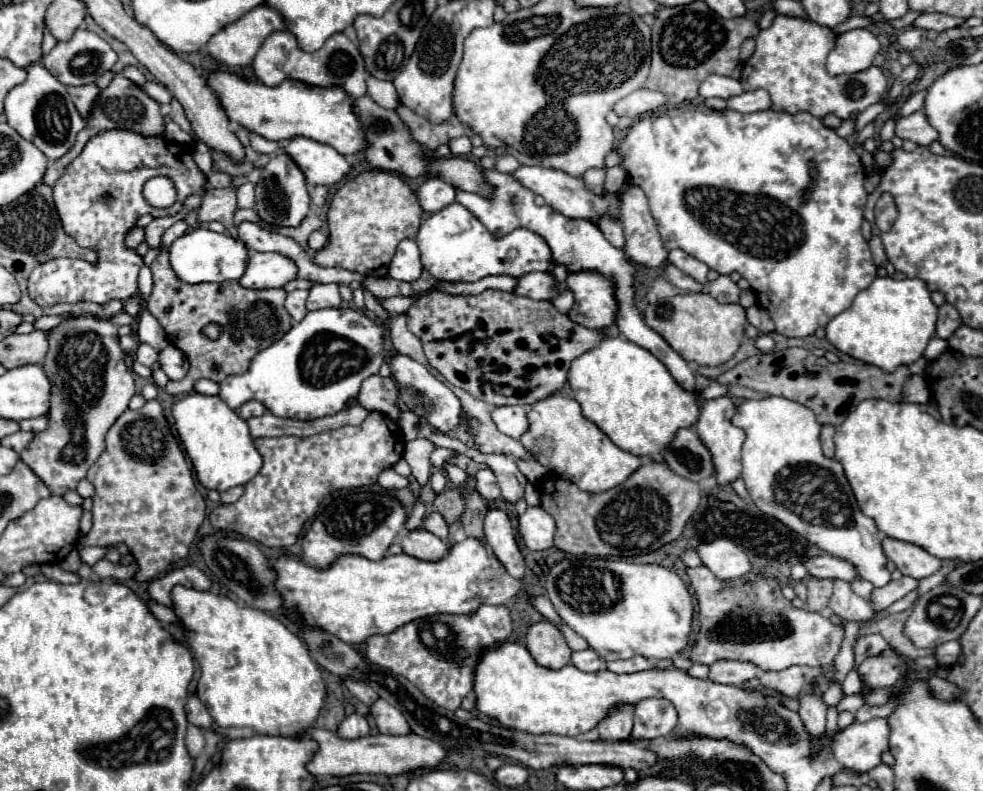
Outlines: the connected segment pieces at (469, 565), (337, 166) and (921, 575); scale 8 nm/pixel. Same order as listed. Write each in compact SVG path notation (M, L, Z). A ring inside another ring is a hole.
M471 537L461 543L455 543L449 555L435 563L421 561L405 553L387 555L381 561L369 561L361 555L341 555L327 569L317 569L303 561L295 561L293 557L281 555L279 559L271 561L271 569L277 573L273 585L277 585L277 593L281 595L285 611L299 611L307 627L323 629L351 645L363 643L371 635L393 633L405 623L427 617L427 615L471 613L483 603L505 605L507 601L513 601L515 595L523 587L523 583L513 579L507 573L507 569L499 563L499 559L481 541L471 539Z
M307 137L287 139L281 151L297 163L309 185L335 185L351 169L345 157L331 145L323 145Z
M891 537L883 539L883 551L885 551L887 559L891 559L903 575L909 575L917 581L933 575L943 565L941 559L929 555L923 547L905 543L899 539L891 539Z

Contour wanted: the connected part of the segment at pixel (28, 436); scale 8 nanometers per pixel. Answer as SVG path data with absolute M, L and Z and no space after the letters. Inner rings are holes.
M17 431L17 433L9 435L9 437L3 437L3 439L1 439L1 445L3 445L3 447L9 447L9 449L13 449L13 451L17 451L17 453L21 453L21 451L29 445L31 439L33 439L33 433Z

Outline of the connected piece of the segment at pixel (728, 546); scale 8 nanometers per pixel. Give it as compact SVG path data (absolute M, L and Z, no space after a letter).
M717 539L697 547L697 553L705 567L709 567L719 579L739 579L751 573L751 561L745 551L741 551L729 539Z

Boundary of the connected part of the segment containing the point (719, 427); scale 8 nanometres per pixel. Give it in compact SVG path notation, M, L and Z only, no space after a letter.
M729 397L709 399L701 407L699 421L697 421L697 435L701 437L703 445L713 453L713 467L715 467L715 481L717 485L731 485L735 479L741 477L741 445L745 441L745 433L739 427L731 425L731 417L735 413L735 405Z

